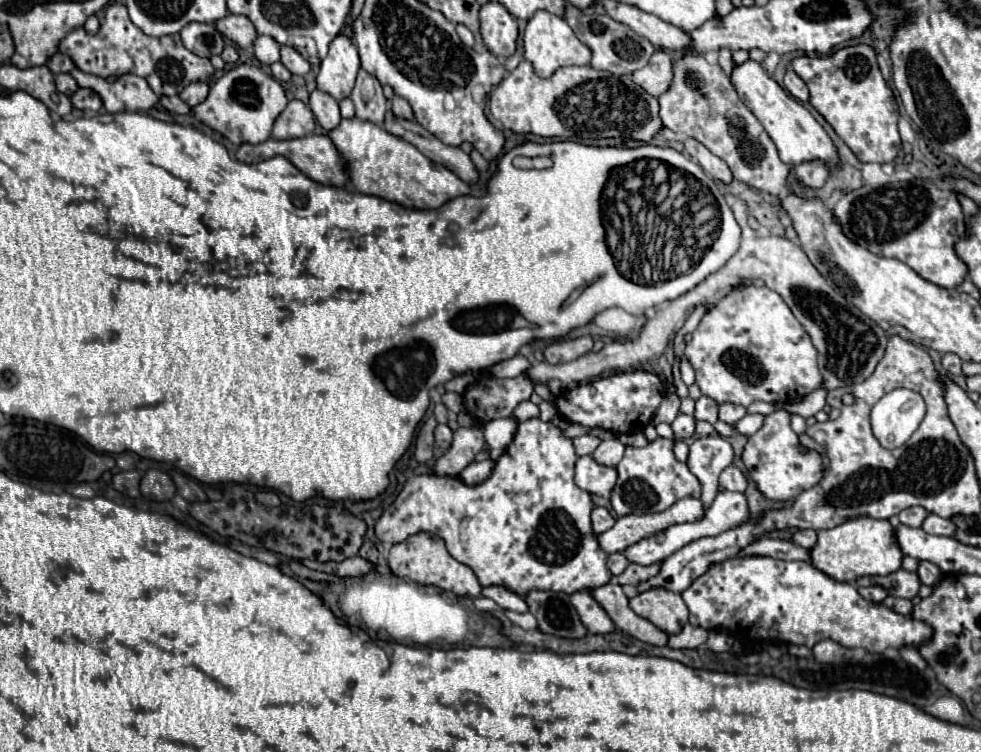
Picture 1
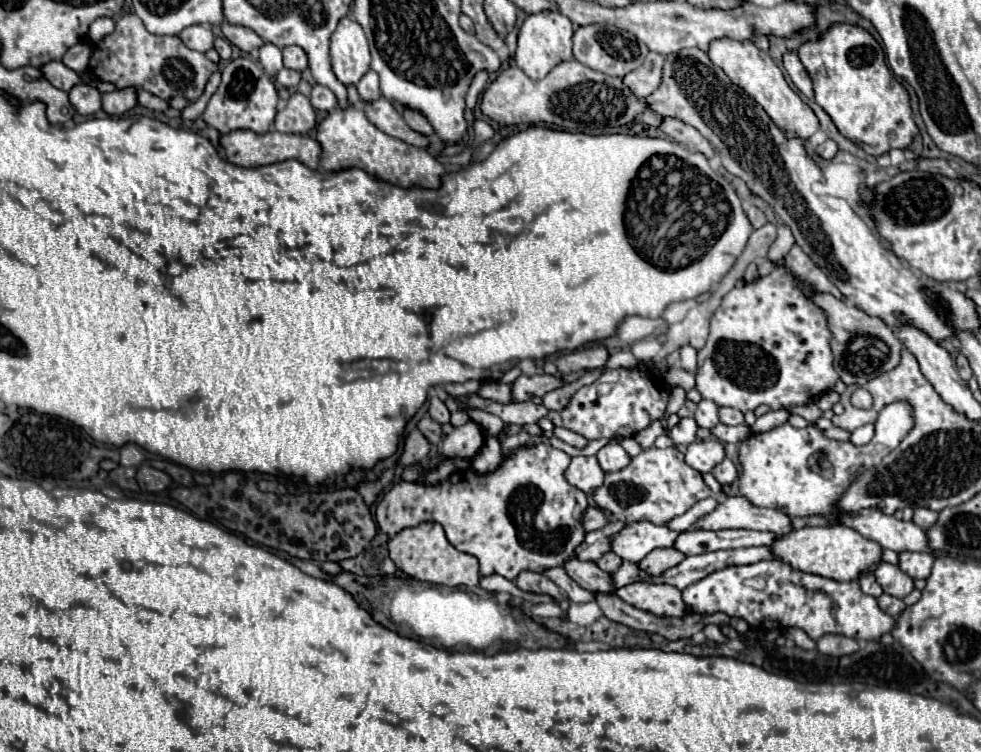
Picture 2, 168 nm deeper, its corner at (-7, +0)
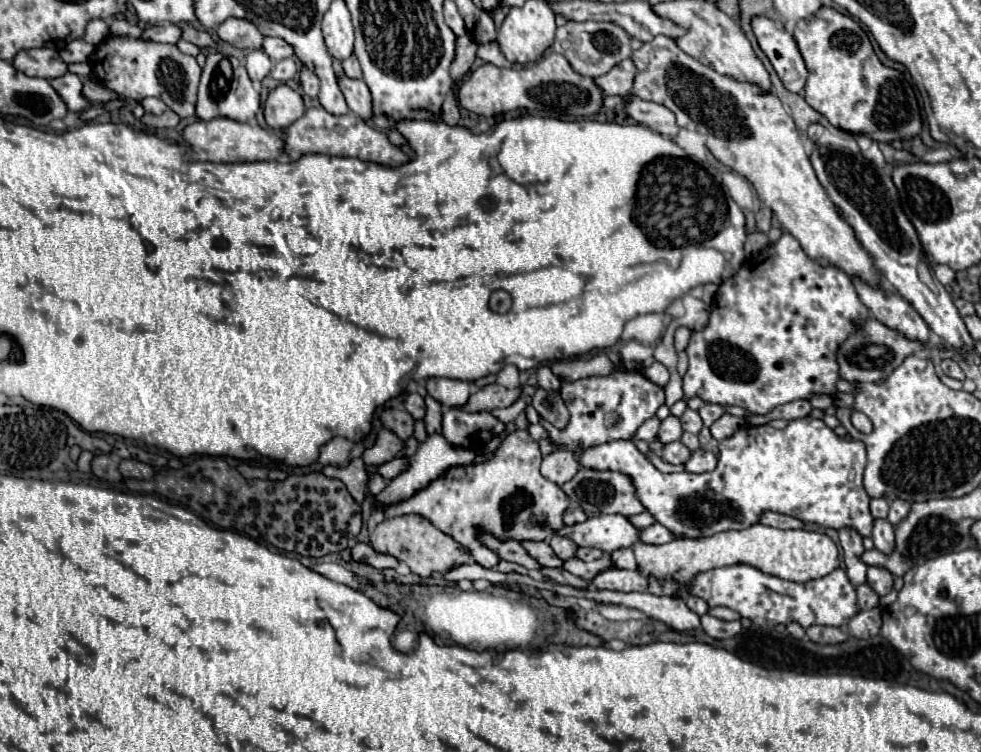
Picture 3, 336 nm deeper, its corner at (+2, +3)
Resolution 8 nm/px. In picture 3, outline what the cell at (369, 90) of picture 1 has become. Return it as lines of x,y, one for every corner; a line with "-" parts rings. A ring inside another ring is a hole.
357,57
345,59
345,61
343,61
343,69
345,69
345,75
347,75
349,79
363,79
363,71
361,71
361,67
359,67

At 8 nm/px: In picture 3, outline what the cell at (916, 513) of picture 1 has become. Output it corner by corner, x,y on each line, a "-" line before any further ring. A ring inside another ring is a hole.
871,499
871,513
877,519
887,519
887,515
889,515
889,503
885,499

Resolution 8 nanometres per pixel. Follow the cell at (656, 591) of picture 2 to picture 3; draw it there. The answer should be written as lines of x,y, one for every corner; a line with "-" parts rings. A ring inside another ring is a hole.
613,567
609,571
599,573
593,579
593,585
597,589
609,589
609,591
623,591
623,593
631,593
631,591
647,591
649,583
647,577
643,577
639,571
627,571
627,569
619,569

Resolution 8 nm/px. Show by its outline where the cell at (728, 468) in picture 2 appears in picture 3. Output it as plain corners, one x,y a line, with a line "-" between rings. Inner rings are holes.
703,449
693,451
691,459
685,463
685,469
691,473
707,473
707,471
713,471
715,467
717,467
717,457

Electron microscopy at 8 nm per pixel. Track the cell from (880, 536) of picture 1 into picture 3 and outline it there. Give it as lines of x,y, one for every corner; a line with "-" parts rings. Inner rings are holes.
755,523
749,529
725,531
703,539
677,539
671,541
669,545
647,545
643,541
637,541
637,545
633,545
633,551
639,573
643,573
645,577
655,575
659,579
671,579
671,577
679,579
681,591
677,595
683,599
687,597
685,589
689,587
693,573
709,571
715,567
747,563
763,573
795,583
805,583
811,579
825,577
839,567
839,549
829,535
807,529
783,531
777,527
765,527
761,523

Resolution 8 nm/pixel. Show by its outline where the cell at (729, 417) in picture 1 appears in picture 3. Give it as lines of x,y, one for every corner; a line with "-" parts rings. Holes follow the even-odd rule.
707,403
707,405
703,405
703,407
699,409
699,415
701,415
701,419
703,419
703,423
705,423
707,427
711,427
723,413
725,413
723,407
721,407
721,405
713,405
713,403

